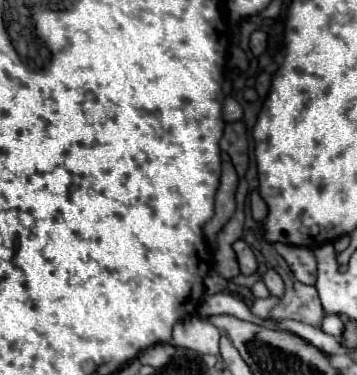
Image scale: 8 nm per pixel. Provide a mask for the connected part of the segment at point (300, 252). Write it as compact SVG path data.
M275 242L273 246L285 258L293 276L299 282L309 284L309 286L315 284L315 280L317 280L317 262L315 262L315 256L309 248L291 246L291 244L283 244L283 242Z

